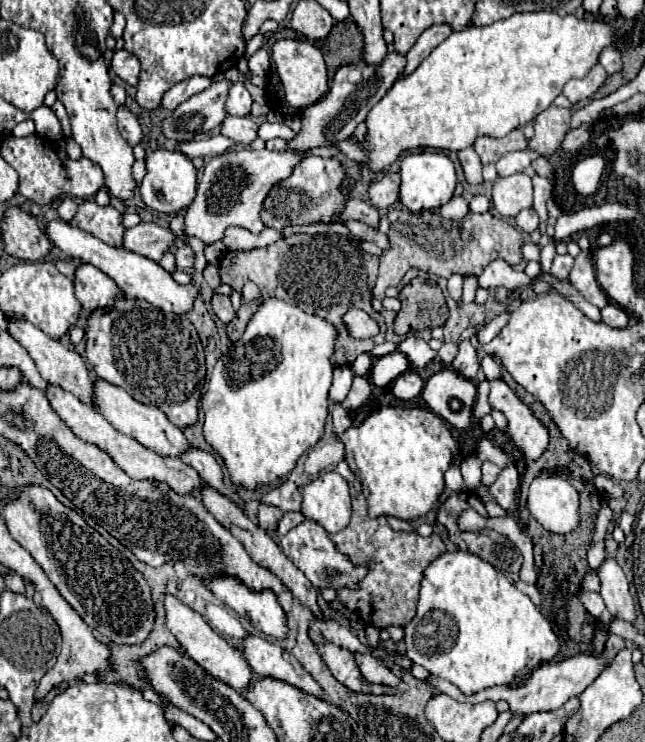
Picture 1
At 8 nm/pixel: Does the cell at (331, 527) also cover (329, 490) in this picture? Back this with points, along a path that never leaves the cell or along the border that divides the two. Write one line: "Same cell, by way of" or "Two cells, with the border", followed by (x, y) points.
Same cell, by way of (332, 509)

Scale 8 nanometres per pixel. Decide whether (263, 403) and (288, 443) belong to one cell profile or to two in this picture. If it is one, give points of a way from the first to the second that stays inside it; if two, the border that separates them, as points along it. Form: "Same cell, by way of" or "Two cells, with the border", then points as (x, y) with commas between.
Same cell, by way of (279, 425)

